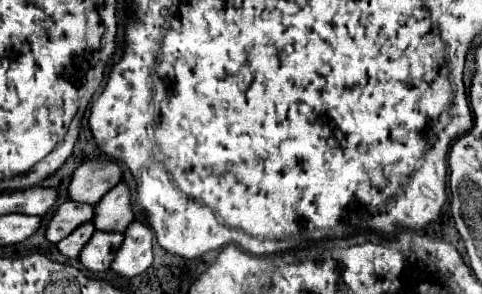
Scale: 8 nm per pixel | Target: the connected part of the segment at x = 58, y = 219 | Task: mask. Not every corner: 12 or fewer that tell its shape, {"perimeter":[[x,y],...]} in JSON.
{"perimeter":[[64,202],[48,220],[44,238],[56,244],[92,220],[92,206]]}

